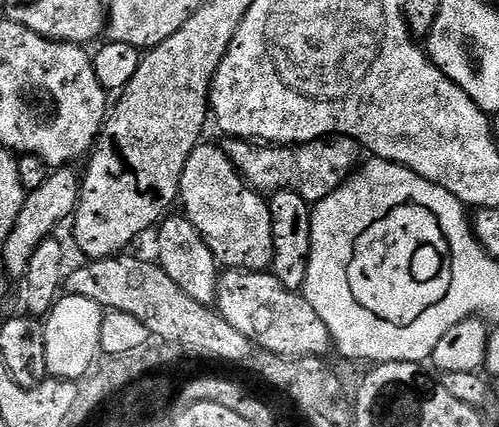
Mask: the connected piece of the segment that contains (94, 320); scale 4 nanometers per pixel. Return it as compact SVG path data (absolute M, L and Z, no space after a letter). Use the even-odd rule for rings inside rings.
M81 295L60 296L43 321L45 363L52 378L78 382L92 372L101 350L101 323L105 309L93 299Z

